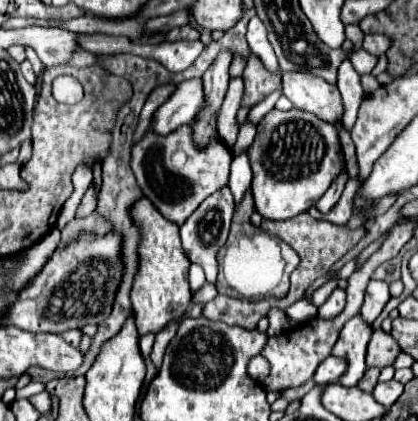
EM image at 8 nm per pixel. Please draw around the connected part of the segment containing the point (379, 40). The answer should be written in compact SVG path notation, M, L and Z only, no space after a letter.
M372 34L372 36L364 36L362 48L374 56L382 56L388 50L388 38L384 38L382 34Z

